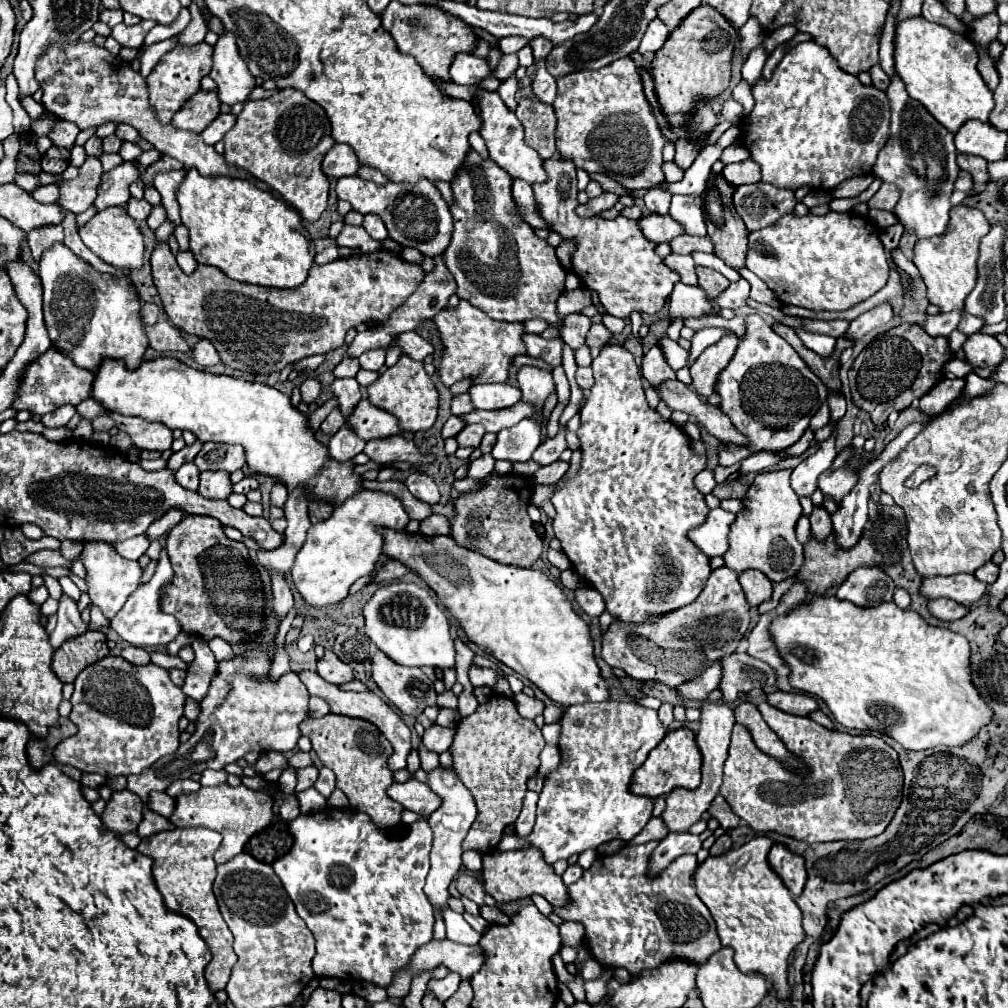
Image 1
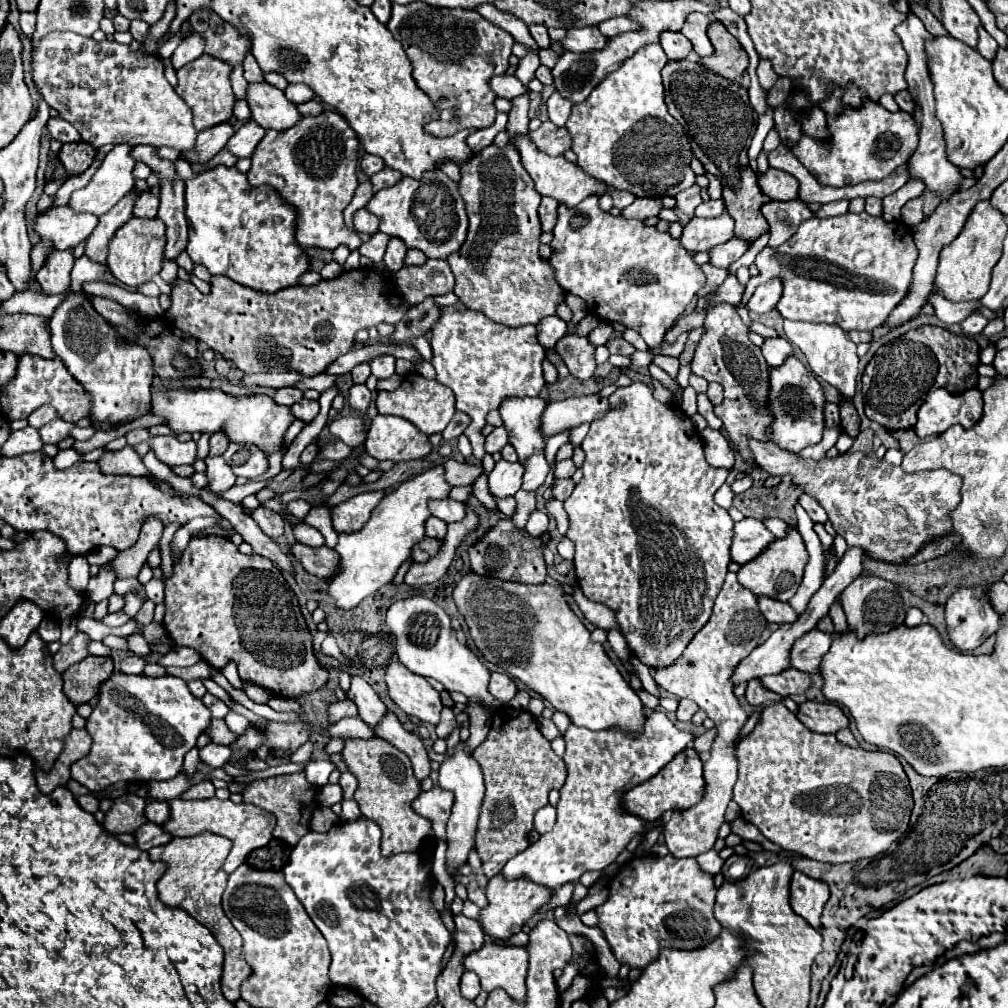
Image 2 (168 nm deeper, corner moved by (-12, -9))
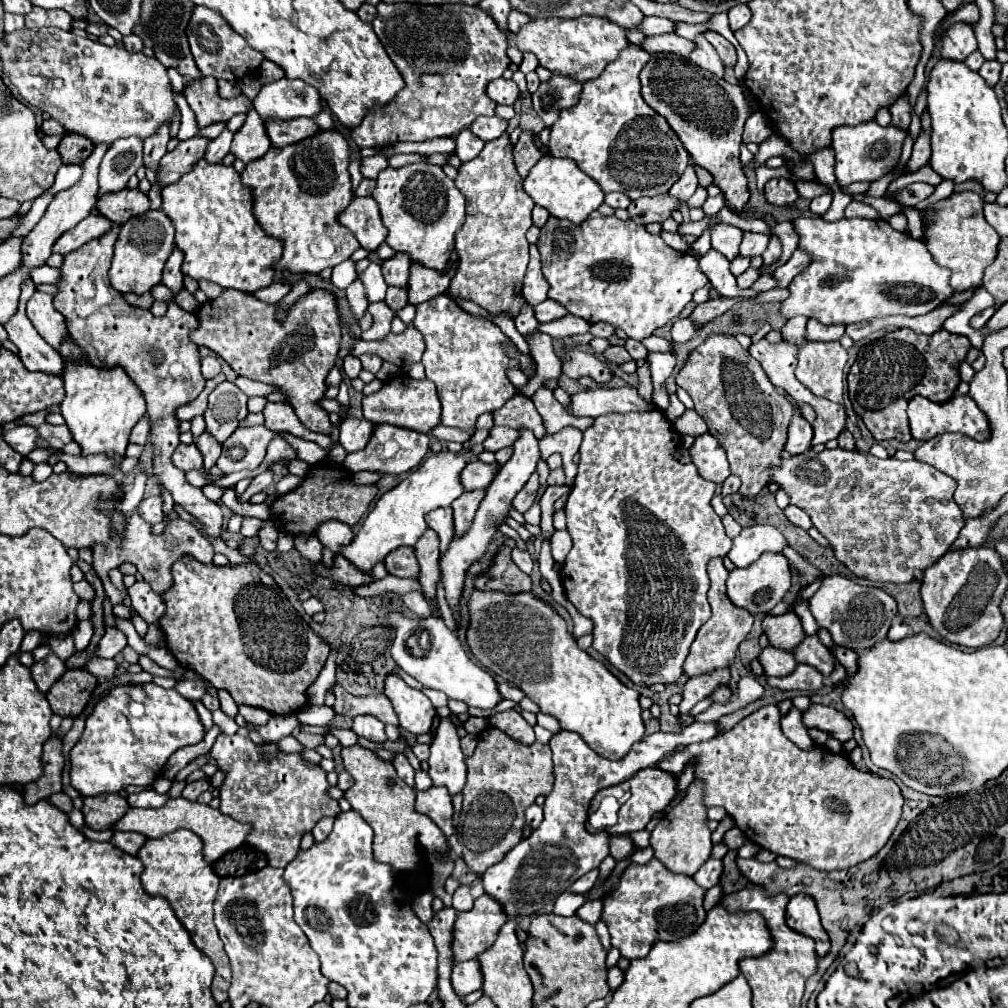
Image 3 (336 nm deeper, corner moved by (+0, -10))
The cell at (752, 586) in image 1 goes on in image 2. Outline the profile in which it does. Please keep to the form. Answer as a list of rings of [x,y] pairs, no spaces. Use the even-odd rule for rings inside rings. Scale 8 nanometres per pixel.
[[[758,598],[758,606],[760,612],[766,616],[766,620],[772,624],[790,624],[798,620],[798,614],[792,610],[792,606],[788,606],[788,602],[780,602],[774,598]]]

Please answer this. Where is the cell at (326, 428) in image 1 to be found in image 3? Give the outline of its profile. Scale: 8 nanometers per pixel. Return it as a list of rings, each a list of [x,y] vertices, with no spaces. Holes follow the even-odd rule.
[[[346,417],[340,425],[340,445],[352,453],[352,451],[360,451],[366,447],[370,435],[372,435],[374,423],[366,421],[366,419],[356,419],[356,417]]]

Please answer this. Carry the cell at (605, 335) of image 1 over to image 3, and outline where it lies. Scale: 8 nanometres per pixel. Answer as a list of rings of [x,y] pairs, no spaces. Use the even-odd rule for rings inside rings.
[[[610,345],[602,355],[604,355],[604,359],[606,359],[606,361],[616,363],[616,365],[620,365],[620,363],[624,363],[624,361],[628,361],[628,359],[630,359],[628,351],[626,351],[624,347],[620,347],[620,345]]]

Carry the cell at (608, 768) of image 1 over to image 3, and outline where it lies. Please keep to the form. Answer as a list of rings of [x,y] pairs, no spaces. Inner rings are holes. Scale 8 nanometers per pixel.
[[[694,721],[692,725],[682,727],[680,733],[656,731],[652,735],[646,735],[644,739],[634,743],[634,747],[626,757],[612,761],[592,751],[578,733],[570,731],[556,733],[550,739],[556,781],[552,793],[546,797],[544,803],[544,821],[538,829],[532,831],[530,837],[520,841],[518,847],[514,847],[506,855],[506,859],[496,863],[482,875],[486,893],[498,899],[506,915],[510,917],[538,913],[542,907],[552,903],[560,893],[568,891],[570,885],[584,873],[598,869],[598,865],[610,853],[610,833],[608,831],[590,833],[586,829],[592,797],[604,787],[612,787],[616,783],[634,777],[644,767],[654,767],[654,763],[666,759],[666,755],[670,755],[678,747],[686,747],[690,743],[702,743],[716,735],[718,735],[716,723]]]

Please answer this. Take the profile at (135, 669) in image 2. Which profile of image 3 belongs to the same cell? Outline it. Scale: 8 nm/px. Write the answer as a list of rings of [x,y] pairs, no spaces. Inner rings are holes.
[[[96,657],[96,659],[90,659],[84,669],[94,673],[98,679],[110,679],[110,677],[114,677],[116,661],[114,659],[100,659],[100,657]]]

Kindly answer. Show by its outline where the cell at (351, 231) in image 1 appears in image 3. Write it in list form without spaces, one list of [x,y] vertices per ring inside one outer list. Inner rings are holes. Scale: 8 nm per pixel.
[[[336,129],[320,131],[286,147],[272,145],[264,157],[246,163],[240,177],[254,191],[254,215],[268,235],[284,241],[280,271],[320,273],[324,267],[346,261],[360,247],[338,221],[338,215],[354,199],[348,163],[348,141]]]

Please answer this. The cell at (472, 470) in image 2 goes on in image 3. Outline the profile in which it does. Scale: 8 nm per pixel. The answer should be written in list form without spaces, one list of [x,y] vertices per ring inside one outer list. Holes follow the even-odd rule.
[[[470,461],[462,473],[460,473],[460,483],[466,491],[474,491],[474,489],[484,489],[490,485],[490,481],[494,479],[496,471],[500,469],[500,465],[486,465],[482,461]]]

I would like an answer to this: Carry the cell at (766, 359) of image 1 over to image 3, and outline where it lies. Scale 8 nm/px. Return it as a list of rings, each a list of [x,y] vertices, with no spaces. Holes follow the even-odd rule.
[[[784,393],[784,397],[786,397],[786,399],[792,403],[792,407],[794,407],[794,415],[792,415],[792,421],[790,421],[790,427],[788,427],[788,439],[786,439],[784,451],[790,453],[790,455],[800,455],[800,453],[804,453],[804,451],[810,449],[812,425],[800,415],[798,403],[796,403],[788,393]]]

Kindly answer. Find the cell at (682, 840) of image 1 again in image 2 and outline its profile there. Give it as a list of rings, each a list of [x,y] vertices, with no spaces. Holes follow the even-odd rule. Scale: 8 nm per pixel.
[[[710,850],[710,852],[700,854],[696,860],[698,860],[700,868],[702,868],[706,874],[710,874],[710,876],[716,876],[716,874],[722,870],[722,866],[724,866],[724,860],[718,856],[716,850]]]

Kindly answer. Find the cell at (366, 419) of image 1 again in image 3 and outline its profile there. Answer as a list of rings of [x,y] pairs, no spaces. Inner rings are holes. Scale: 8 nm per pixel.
[[[376,425],[368,445],[362,451],[348,453],[344,467],[350,469],[352,473],[376,471],[376,473],[400,475],[400,473],[406,473],[406,471],[414,469],[416,465],[420,465],[420,461],[428,453],[428,447],[430,447],[430,437],[424,435],[424,433],[404,429],[404,427],[394,427],[394,425]]]

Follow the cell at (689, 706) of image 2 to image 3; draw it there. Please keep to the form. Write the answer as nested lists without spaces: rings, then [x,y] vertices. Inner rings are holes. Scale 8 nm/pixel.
[[[716,671],[714,675],[700,675],[700,679],[690,679],[684,685],[682,691],[682,701],[678,705],[680,715],[686,715],[698,701],[702,701],[714,687],[718,687],[720,683],[728,683],[730,681],[730,673],[728,671]]]

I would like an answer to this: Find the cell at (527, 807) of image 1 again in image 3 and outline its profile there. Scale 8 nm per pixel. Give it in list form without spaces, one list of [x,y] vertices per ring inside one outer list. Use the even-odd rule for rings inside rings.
[[[536,803],[530,805],[530,807],[526,809],[526,823],[528,823],[532,829],[536,829],[536,827],[542,823],[542,807],[538,807]]]

